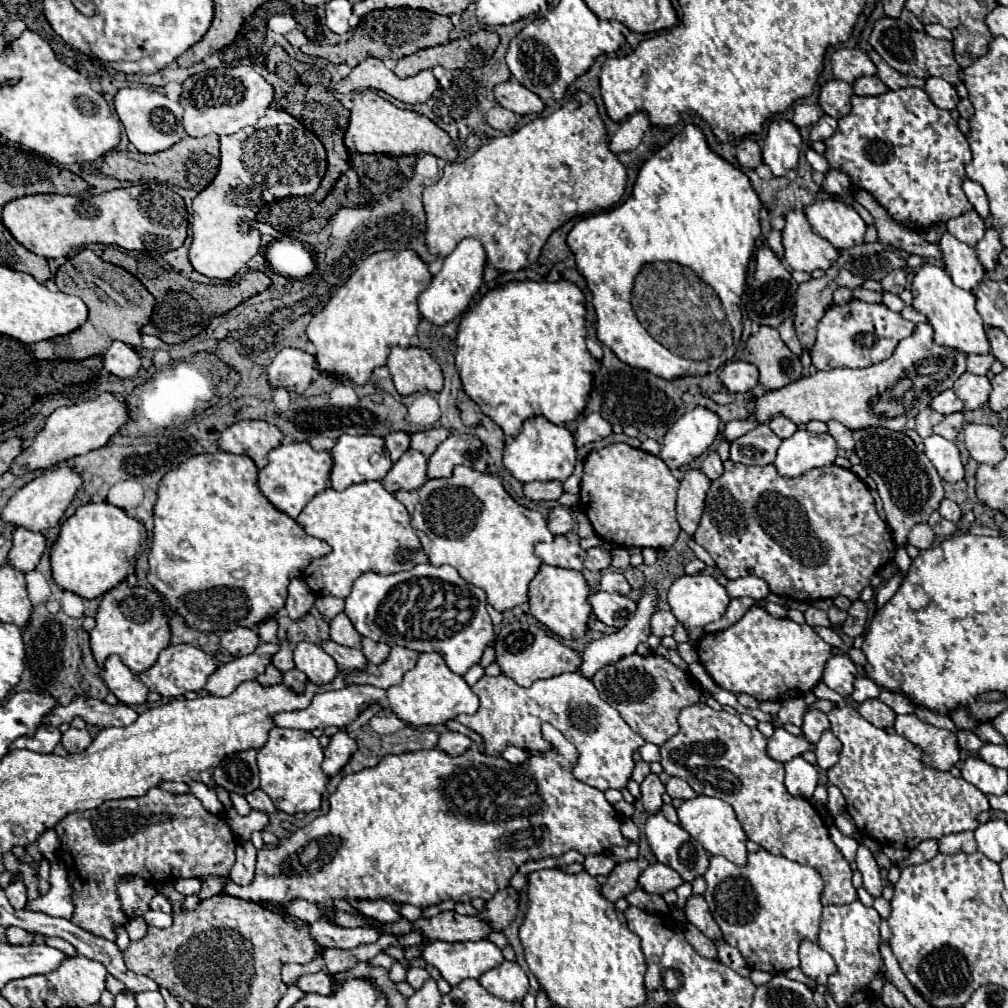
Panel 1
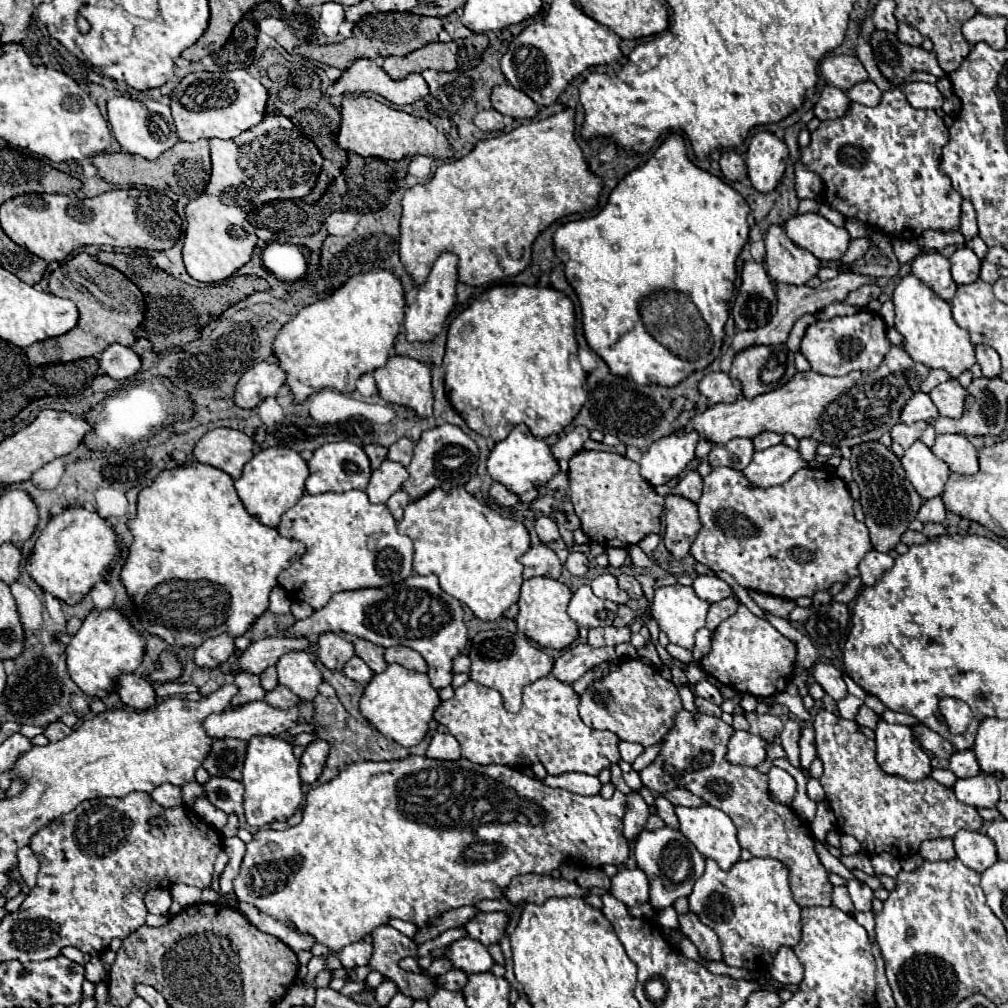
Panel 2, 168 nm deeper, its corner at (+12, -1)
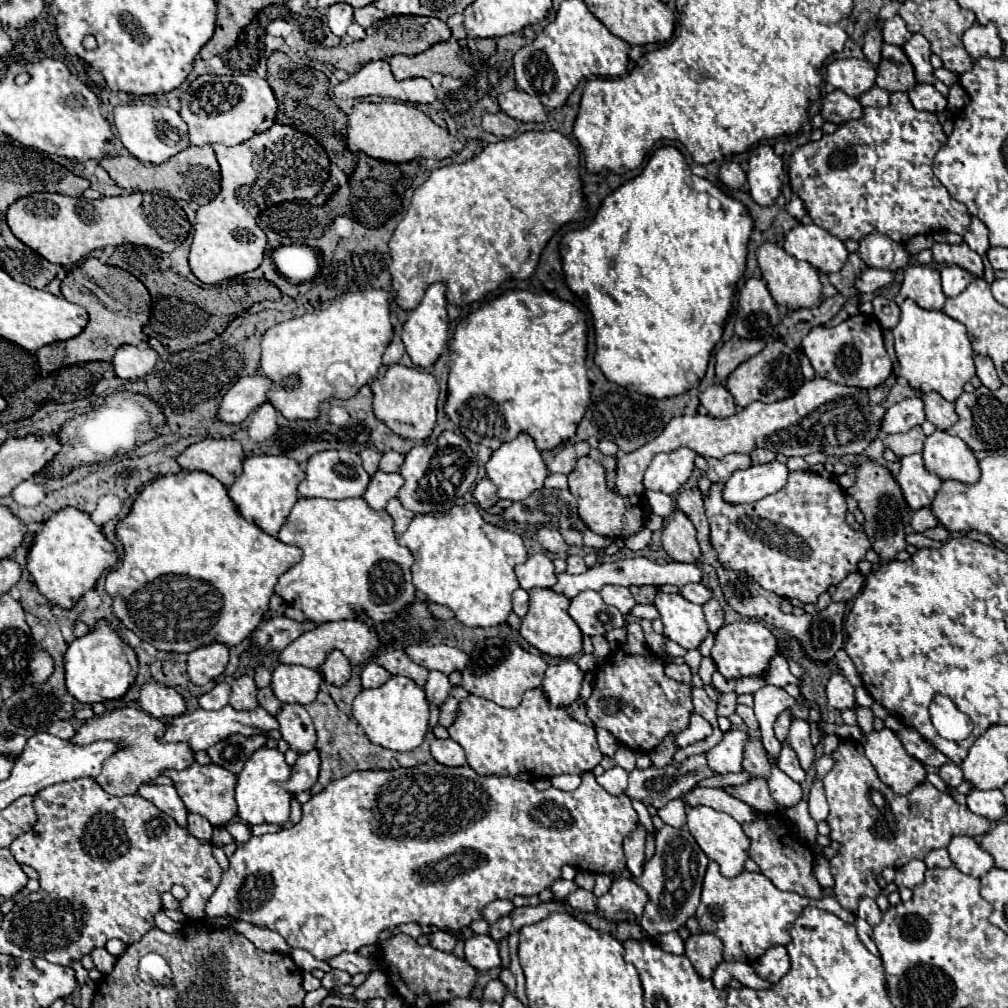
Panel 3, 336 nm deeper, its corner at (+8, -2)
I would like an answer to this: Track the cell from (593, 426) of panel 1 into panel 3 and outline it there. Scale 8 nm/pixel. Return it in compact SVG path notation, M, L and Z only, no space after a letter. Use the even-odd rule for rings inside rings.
M579 441L573 445L563 445L561 451L553 457L553 461L547 463L547 469L551 473L571 473L575 469L575 463L579 457L589 453L589 443L587 441Z

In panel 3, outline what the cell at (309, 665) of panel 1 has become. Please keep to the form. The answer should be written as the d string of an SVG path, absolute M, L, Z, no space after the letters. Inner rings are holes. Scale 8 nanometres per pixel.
M279 665L273 671L271 687L281 703L307 705L315 701L321 681L323 679L317 669L303 665Z

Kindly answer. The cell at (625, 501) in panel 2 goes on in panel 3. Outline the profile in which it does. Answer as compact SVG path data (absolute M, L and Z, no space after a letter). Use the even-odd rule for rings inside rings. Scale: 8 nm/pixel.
M589 455L581 457L575 465L575 469L569 473L569 489L577 497L581 521L593 533L609 537L609 539L627 539L627 537L639 533L647 525L647 519L651 515L645 495L623 497L619 491L609 489L605 467L597 461L593 461Z

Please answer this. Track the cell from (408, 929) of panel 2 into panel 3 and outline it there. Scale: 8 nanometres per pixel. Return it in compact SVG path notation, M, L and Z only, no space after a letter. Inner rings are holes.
M429 931L425 933L429 937L429 945L435 945L435 949L443 949L445 953L451 953L453 947L455 947L455 937L449 935L449 933L443 933L443 931Z

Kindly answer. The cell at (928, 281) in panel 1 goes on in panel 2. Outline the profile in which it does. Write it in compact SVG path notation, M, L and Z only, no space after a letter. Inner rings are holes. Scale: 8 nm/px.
M913 274L905 276L895 292L893 292L893 304L895 304L895 330L903 336L903 350L919 364L935 370L945 370L951 378L957 378L963 370L969 370L975 364L975 348L969 342L967 330L961 330L953 316L951 316L951 304L945 300L939 300L931 288L927 288L921 280L917 280Z

